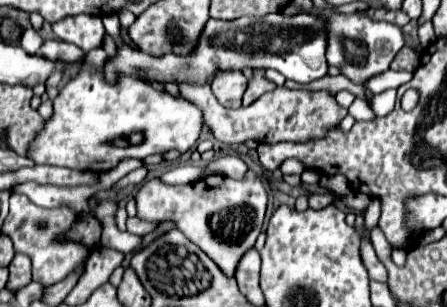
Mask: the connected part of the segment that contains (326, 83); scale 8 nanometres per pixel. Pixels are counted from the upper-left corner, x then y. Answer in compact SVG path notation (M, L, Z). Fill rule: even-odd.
M340 74L340 76L326 75L307 85L301 85L294 81L286 81L285 86L289 89L305 88L310 91L328 90L330 94L338 94L340 90L348 90L348 92L352 92L356 98L362 98L364 102L368 102L368 104L370 104L370 98L368 98L366 90L364 90L364 88L360 88L360 86L356 86L356 84L352 84L352 82L350 82L348 78L344 78L342 74Z

